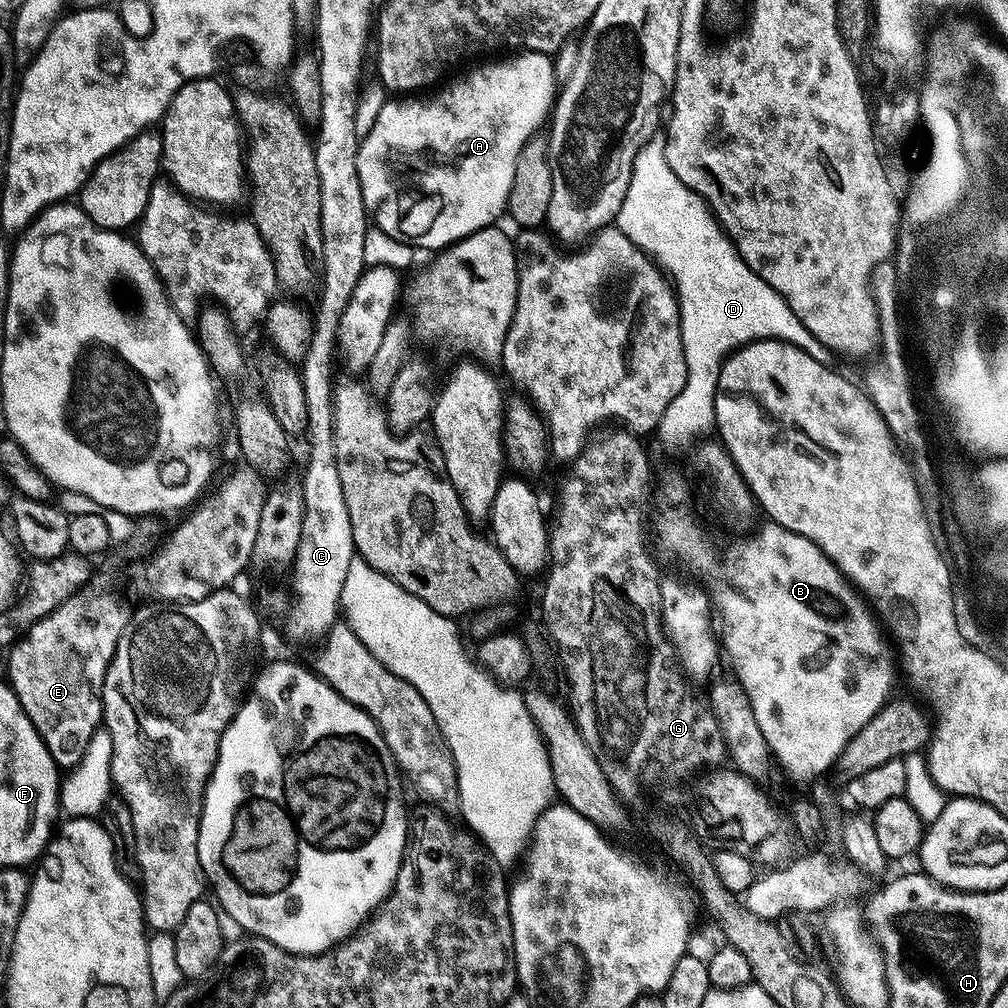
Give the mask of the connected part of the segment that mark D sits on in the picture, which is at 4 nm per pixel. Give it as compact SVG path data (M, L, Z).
M657 130L637 154L630 186L626 190L626 198L618 210L614 224L622 230L622 234L626 234L626 238L630 238L630 242L634 242L634 246L638 246L652 257L674 281L674 291L680 305L680 333L688 373L686 386L682 386L678 398L674 398L670 406L666 406L666 414L662 414L660 419L658 437L660 436L666 447L672 448L693 438L703 437L711 433L708 431L716 428L720 368L726 362L726 357L735 353L737 348L751 345L754 340L782 340L785 345L797 348L803 355L814 358L816 364L821 364L824 360L834 360L834 354L826 346L822 346L822 342L818 342L818 338L814 338L810 330L806 330L806 326L802 326L802 322L794 314L794 310L790 310L787 302L770 285L762 282L762 278L754 274L750 266L746 266L746 262L740 257L731 240L724 235L723 228L717 223L703 198L687 188L678 178L678 174L670 170L670 162L666 162L664 138L665 133Z

